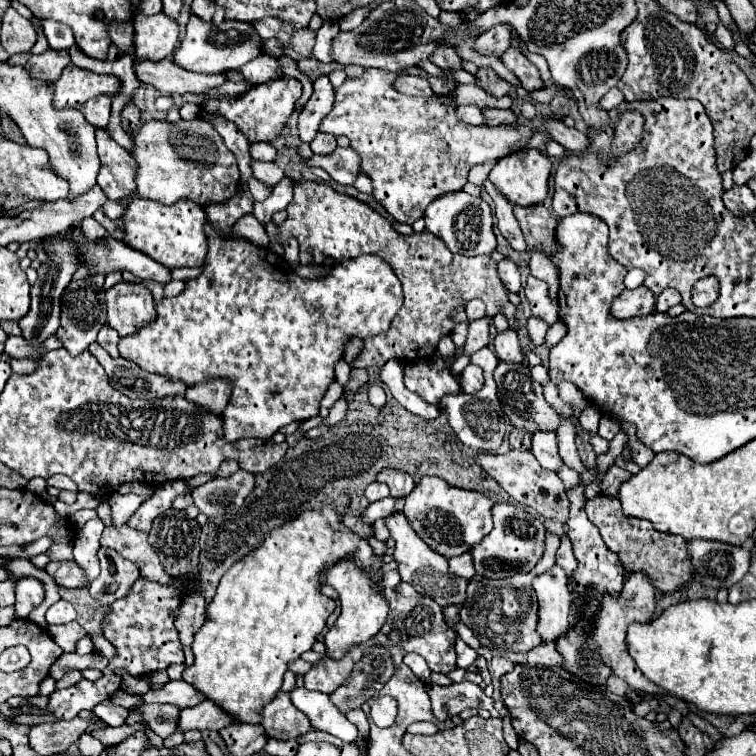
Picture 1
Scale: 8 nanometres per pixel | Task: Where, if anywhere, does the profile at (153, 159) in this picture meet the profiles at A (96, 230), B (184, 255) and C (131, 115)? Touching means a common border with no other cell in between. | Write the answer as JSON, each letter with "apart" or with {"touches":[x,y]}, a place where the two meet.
{"A":"apart","B":{"touches":[172,203]},"C":{"touches":[137,128]}}

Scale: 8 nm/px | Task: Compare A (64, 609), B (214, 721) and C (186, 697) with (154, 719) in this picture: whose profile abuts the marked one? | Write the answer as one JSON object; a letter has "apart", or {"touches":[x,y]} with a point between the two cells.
{"A":"apart","B":{"touches":[177,720]},"C":{"touches":[163,703]}}

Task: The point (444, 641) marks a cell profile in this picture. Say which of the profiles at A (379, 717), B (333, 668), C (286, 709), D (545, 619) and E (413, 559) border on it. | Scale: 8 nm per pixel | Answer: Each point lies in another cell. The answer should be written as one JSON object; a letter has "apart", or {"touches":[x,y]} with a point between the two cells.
{"A":"apart","B":"apart","C":"apart","D":"apart","E":{"touches":[423,594]}}

